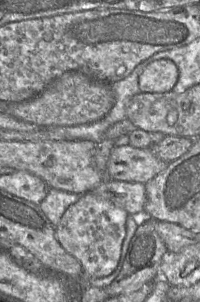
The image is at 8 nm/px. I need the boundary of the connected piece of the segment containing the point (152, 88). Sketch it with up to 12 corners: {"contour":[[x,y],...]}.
{"contour":[[172,60],[150,62],[138,77],[144,93],[171,91],[178,76]]}

